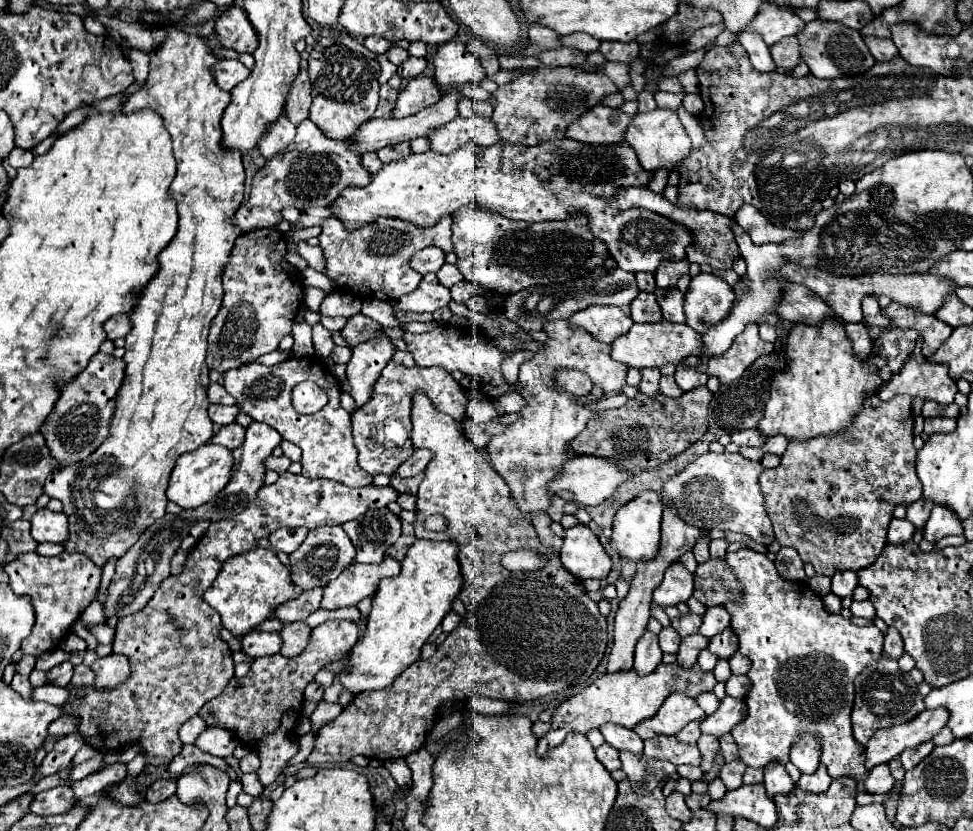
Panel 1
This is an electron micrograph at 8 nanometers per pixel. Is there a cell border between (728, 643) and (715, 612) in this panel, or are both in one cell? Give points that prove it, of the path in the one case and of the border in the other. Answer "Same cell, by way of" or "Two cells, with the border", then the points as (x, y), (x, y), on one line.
Two cells, with the border (709, 640), (712, 637), (715, 637), (716, 635), (723, 633), (726, 629), (731, 628)

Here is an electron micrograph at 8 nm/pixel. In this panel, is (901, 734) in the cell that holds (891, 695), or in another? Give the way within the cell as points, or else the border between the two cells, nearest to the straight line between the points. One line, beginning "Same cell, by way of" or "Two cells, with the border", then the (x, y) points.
Two cells, with the border (865, 748), (876, 734), (876, 731), (907, 723), (927, 708)

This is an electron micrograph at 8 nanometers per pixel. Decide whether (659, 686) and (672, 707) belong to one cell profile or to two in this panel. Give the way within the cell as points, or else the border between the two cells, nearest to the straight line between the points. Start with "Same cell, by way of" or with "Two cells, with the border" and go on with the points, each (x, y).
Two cells, with the border (633, 729), (638, 723), (653, 717), (662, 706), (662, 703), (672, 693), (683, 693), (690, 697), (690, 699), (696, 700)

